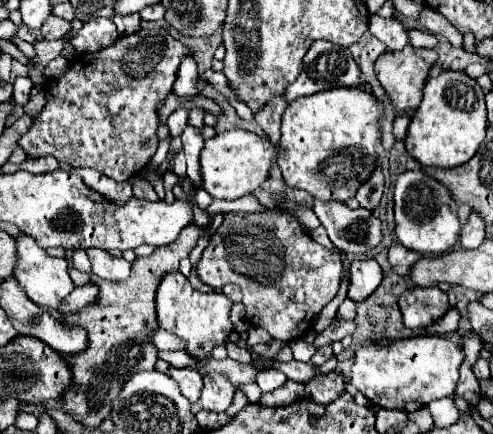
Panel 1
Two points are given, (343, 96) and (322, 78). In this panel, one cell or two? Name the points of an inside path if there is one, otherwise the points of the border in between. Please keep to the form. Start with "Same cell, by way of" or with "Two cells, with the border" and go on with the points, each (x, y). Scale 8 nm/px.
Two cells, with the border (288, 102), (294, 101), (297, 97), (314, 95), (333, 87), (356, 87), (363, 85)

